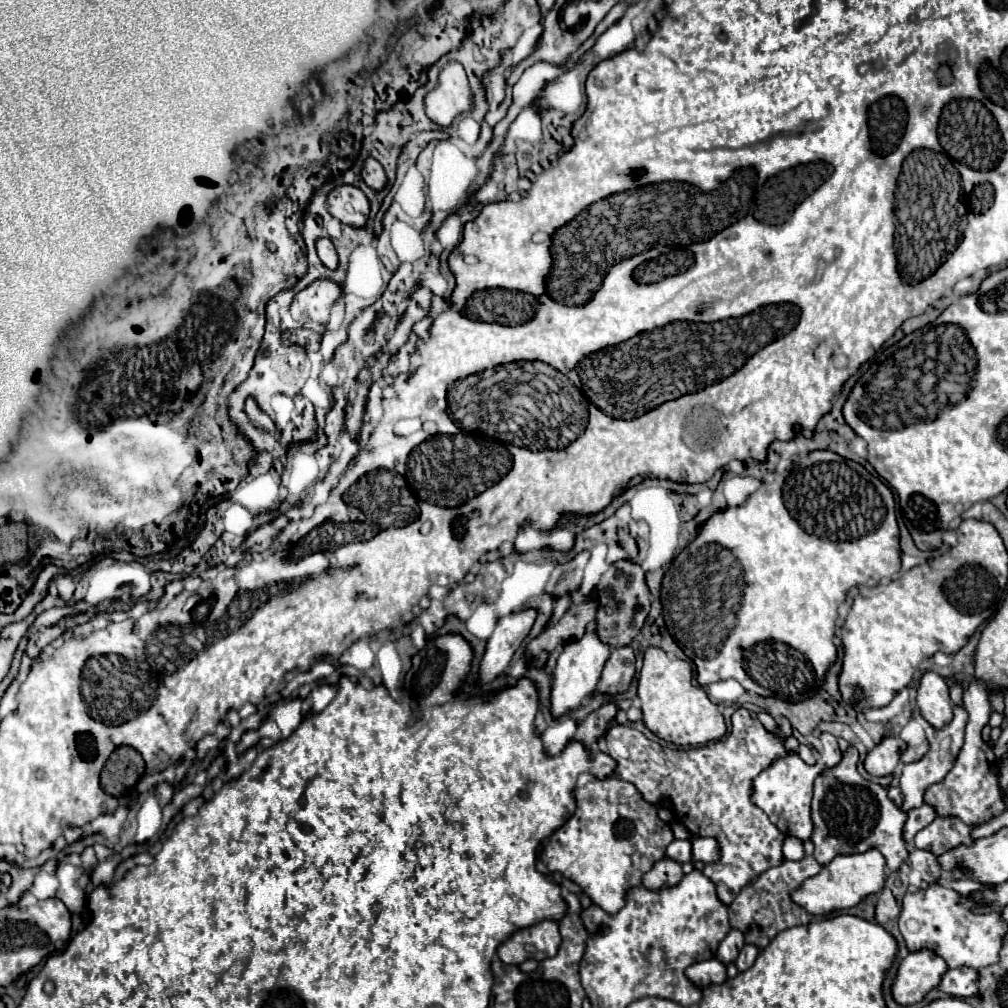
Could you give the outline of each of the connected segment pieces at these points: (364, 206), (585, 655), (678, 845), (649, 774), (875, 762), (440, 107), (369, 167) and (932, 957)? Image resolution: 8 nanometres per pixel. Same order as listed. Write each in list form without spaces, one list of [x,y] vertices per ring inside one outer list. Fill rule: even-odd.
[[[338,185],[328,193],[328,211],[342,223],[348,225],[364,225],[370,213],[370,205],[360,187],[354,185]]]
[[[596,631],[584,633],[580,639],[570,639],[566,647],[562,649],[556,669],[554,669],[554,681],[552,681],[552,715],[560,717],[570,709],[576,709],[586,695],[590,695],[596,689],[596,683],[602,675],[604,663],[610,657],[610,645],[600,641]]]
[[[674,839],[668,849],[666,849],[666,855],[678,863],[686,863],[692,859],[692,851],[690,851],[690,841],[680,841],[680,839]]]
[[[740,707],[732,717],[732,733],[690,749],[662,747],[628,725],[614,725],[606,731],[608,755],[616,761],[616,777],[630,781],[652,805],[670,801],[676,817],[684,821],[692,835],[714,837],[718,841],[720,859],[708,863],[702,873],[714,881],[718,897],[722,897],[726,905],[732,903],[748,881],[764,873],[768,865],[774,867],[784,861],[782,843],[786,835],[750,801],[752,779],[766,769],[770,761],[788,753],[784,741],[792,735],[792,725],[786,717],[780,717],[778,727],[778,733],[770,733]]]
[[[884,737],[874,749],[868,751],[866,759],[864,759],[864,769],[870,775],[890,775],[892,769],[898,765],[900,761],[900,753],[906,747],[906,743],[900,737]]]
[[[448,61],[440,71],[438,85],[424,97],[426,115],[440,127],[448,127],[452,119],[472,109],[470,87],[462,63]]]
[[[368,157],[368,159],[364,161],[362,179],[364,179],[364,183],[366,183],[368,187],[372,187],[374,191],[380,191],[380,189],[386,185],[386,173],[384,173],[382,165],[380,165],[376,159],[372,159],[372,157]]]
[[[920,949],[916,953],[908,953],[896,973],[892,983],[892,997],[900,1005],[918,1003],[924,995],[934,989],[946,973],[948,965],[930,949]]]

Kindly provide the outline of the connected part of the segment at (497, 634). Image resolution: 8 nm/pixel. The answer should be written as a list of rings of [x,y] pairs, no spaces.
[[[522,609],[518,613],[506,615],[498,621],[494,633],[490,635],[486,643],[486,653],[480,661],[480,681],[492,681],[496,675],[500,675],[516,649],[522,645],[522,641],[528,637],[534,619],[538,615],[538,609]]]

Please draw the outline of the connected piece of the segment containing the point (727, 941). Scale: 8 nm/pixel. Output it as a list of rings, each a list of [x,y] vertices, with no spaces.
[[[730,929],[730,933],[720,943],[716,957],[722,963],[732,963],[732,961],[736,961],[736,957],[738,957],[742,947],[744,947],[744,935],[742,935],[742,931],[740,929]]]

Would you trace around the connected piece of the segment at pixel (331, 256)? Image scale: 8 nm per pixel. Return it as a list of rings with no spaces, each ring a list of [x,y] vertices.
[[[320,237],[320,239],[316,241],[316,251],[318,251],[320,261],[322,261],[326,267],[336,269],[336,265],[338,265],[338,255],[336,255],[336,249],[334,249],[334,245],[332,245],[330,239]]]

